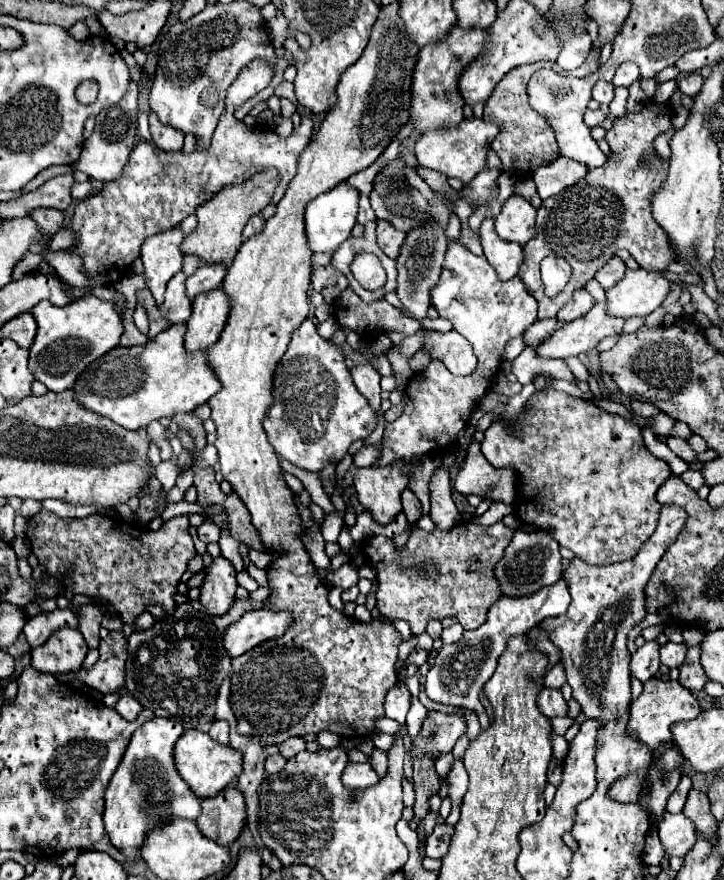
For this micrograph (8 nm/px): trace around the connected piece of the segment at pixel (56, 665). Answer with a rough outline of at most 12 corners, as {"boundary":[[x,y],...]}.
{"boundary":[[79,630],[31,648],[39,672],[77,672],[89,648]]}

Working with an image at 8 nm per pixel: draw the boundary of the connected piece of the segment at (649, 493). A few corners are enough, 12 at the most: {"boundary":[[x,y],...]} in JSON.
{"boundary":[[539,390],[481,440],[515,516],[631,560],[671,476],[641,428]]}

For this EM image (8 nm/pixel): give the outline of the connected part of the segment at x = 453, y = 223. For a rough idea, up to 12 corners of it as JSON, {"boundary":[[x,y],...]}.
{"boundary":[[455,214],[449,216],[445,234],[455,240],[461,234],[461,222]]}

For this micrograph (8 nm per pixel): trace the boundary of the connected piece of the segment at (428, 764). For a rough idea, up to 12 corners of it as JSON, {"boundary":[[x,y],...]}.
{"boundary":[[417,760],[415,816],[429,810],[429,796],[439,792],[441,778],[433,760]]}

